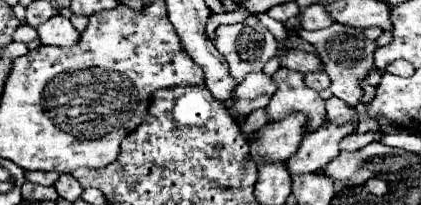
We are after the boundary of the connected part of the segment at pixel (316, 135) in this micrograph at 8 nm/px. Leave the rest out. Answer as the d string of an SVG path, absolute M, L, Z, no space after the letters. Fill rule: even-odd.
M324 123L324 127L320 127L314 133L308 133L298 151L286 161L286 169L290 171L290 175L302 175L302 173L314 173L320 167L324 167L330 159L334 159L340 149L338 143L344 135L354 133L356 125L332 125L332 123Z

